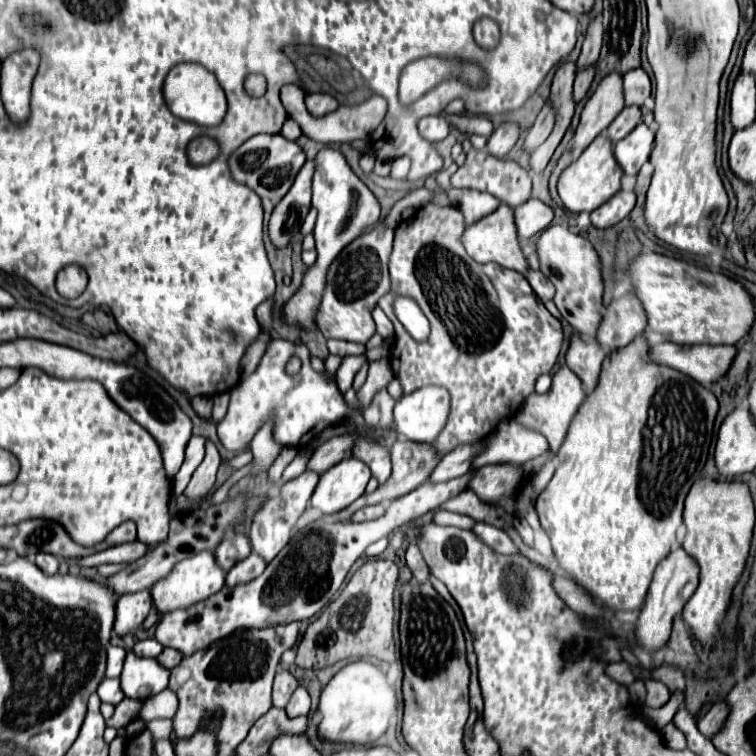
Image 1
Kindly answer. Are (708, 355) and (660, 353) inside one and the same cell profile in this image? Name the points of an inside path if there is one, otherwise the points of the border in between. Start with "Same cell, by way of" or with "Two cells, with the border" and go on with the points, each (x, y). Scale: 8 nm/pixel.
Same cell, by way of (684, 357)

